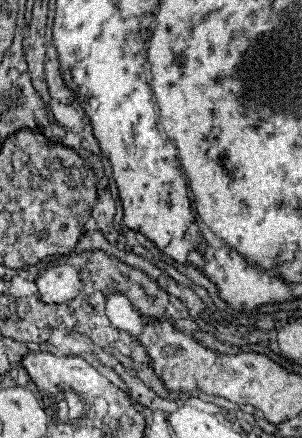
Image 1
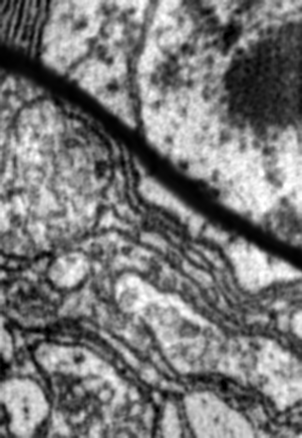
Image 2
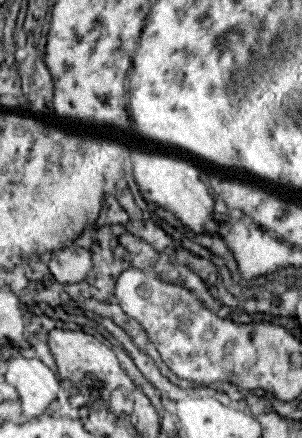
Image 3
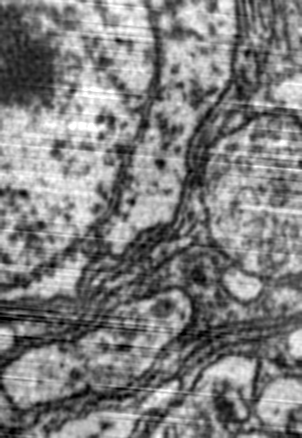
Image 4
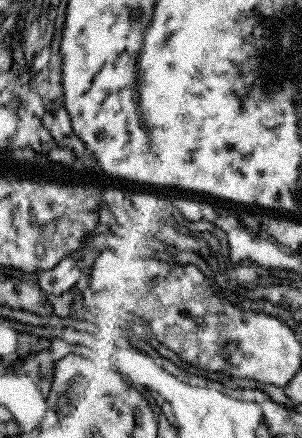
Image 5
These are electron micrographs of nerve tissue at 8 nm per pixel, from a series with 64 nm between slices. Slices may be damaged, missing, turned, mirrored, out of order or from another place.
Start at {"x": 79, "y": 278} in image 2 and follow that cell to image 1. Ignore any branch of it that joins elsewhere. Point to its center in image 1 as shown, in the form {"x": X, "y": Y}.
{"x": 59, "y": 284}

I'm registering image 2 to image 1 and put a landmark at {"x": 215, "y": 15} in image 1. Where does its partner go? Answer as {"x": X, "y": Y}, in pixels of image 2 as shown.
{"x": 206, "y": 29}

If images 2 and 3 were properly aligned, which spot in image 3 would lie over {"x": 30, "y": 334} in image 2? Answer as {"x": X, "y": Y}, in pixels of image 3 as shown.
{"x": 36, "y": 320}

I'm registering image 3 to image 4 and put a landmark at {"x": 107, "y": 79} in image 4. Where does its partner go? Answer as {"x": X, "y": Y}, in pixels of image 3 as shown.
{"x": 181, "y": 106}

